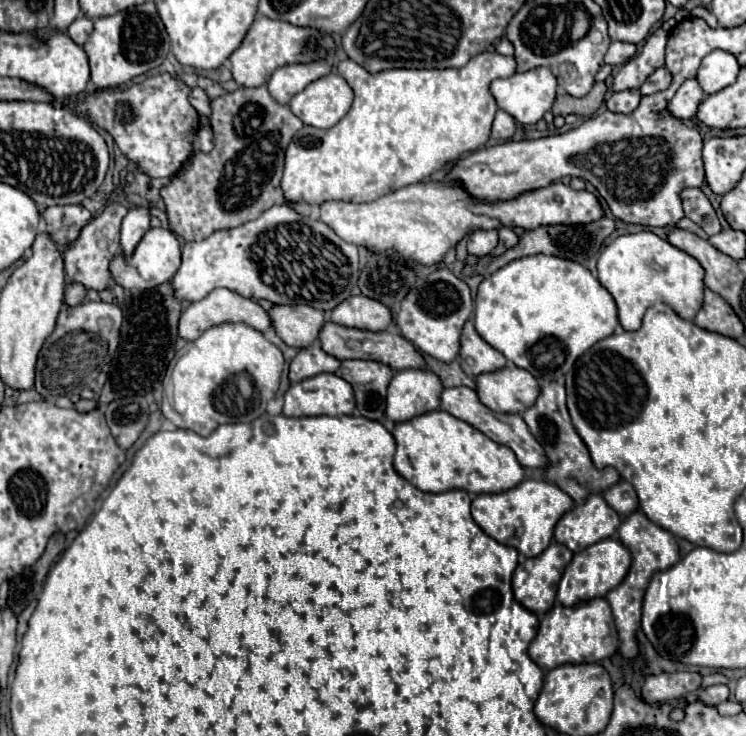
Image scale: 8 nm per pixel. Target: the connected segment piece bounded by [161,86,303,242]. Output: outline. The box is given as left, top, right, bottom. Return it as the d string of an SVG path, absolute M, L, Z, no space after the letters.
M267 86L239 88L231 94L211 100L211 108L213 108L211 126L215 132L215 148L207 154L203 152L195 154L191 164L179 176L173 176L167 186L161 188L169 228L187 242L203 240L223 228L237 228L257 218L275 204L287 204L279 186L283 174L285 148L291 142L293 134L303 126L303 122L299 122L297 116L293 116L289 106L273 102L271 94L267 92Z

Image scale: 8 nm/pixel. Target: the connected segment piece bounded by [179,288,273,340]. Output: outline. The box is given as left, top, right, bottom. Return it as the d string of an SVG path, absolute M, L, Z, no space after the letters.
M215 288L207 298L199 300L199 302L193 302L181 314L181 320L179 320L179 336L185 338L185 340L195 340L205 330L209 330L213 326L219 326L219 324L235 324L235 322L247 324L247 326L251 326L251 328L255 328L259 332L267 332L273 326L267 310L263 310L259 302L255 302L251 298L245 298L245 296L239 296L237 292L231 292L227 288Z

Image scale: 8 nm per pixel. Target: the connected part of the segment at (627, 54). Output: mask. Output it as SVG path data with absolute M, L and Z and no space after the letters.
M611 42L609 50L605 54L605 64L611 64L611 66L625 64L631 56L635 56L635 52L637 52L635 44L629 44L629 42Z

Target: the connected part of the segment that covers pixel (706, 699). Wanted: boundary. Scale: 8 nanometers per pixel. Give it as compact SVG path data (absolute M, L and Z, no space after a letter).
M715 684L709 688L703 688L695 700L703 702L705 706L719 706L721 702L725 702L729 698L729 688L725 684Z

